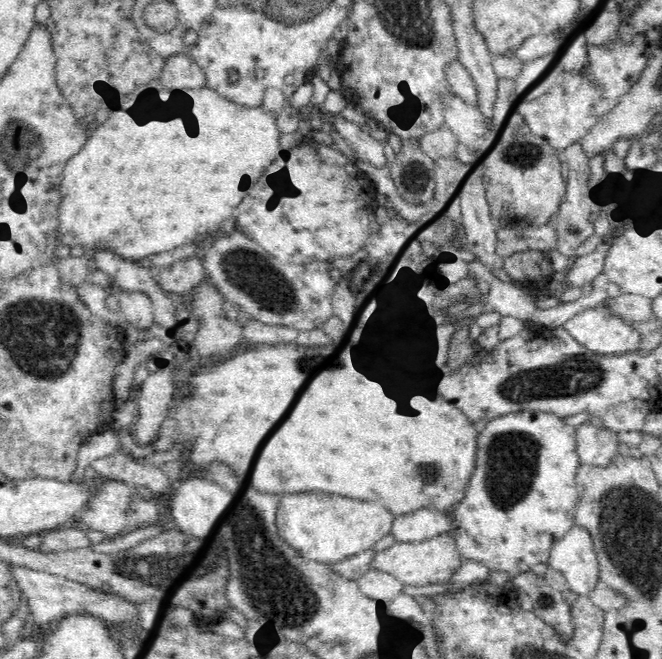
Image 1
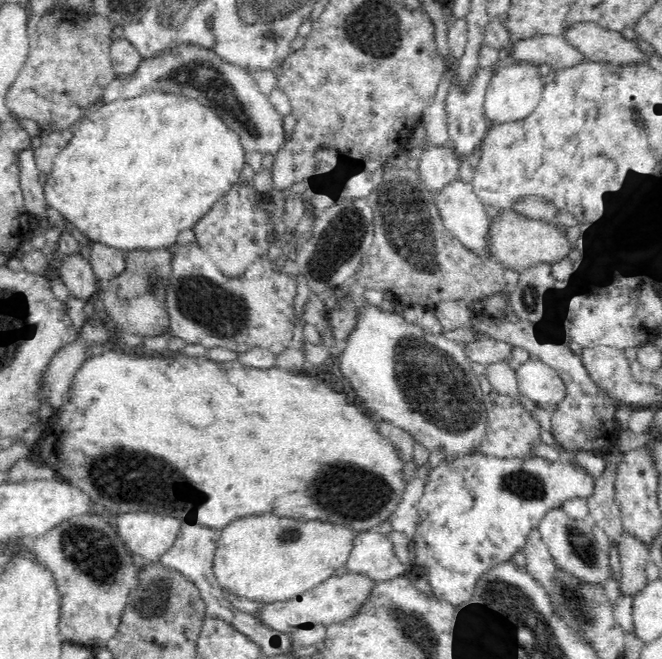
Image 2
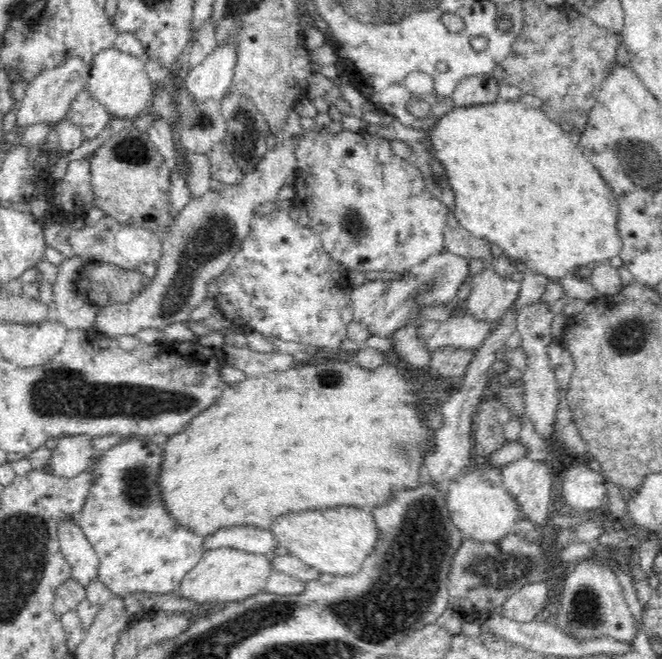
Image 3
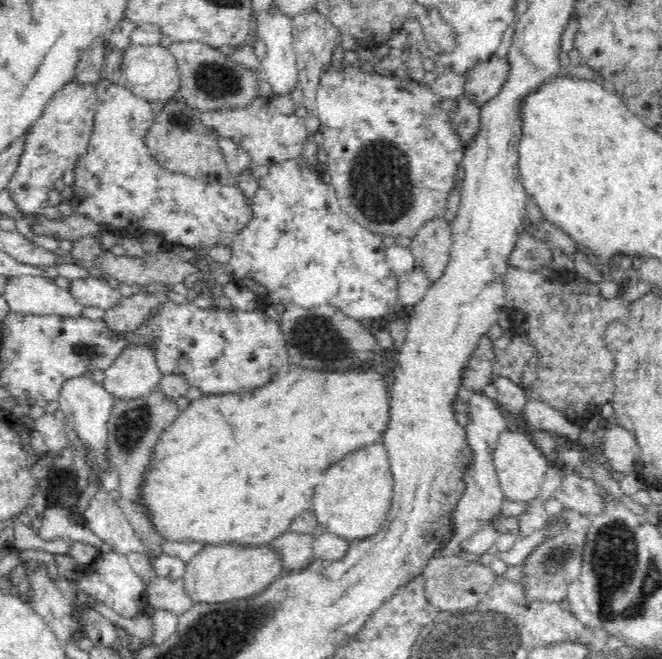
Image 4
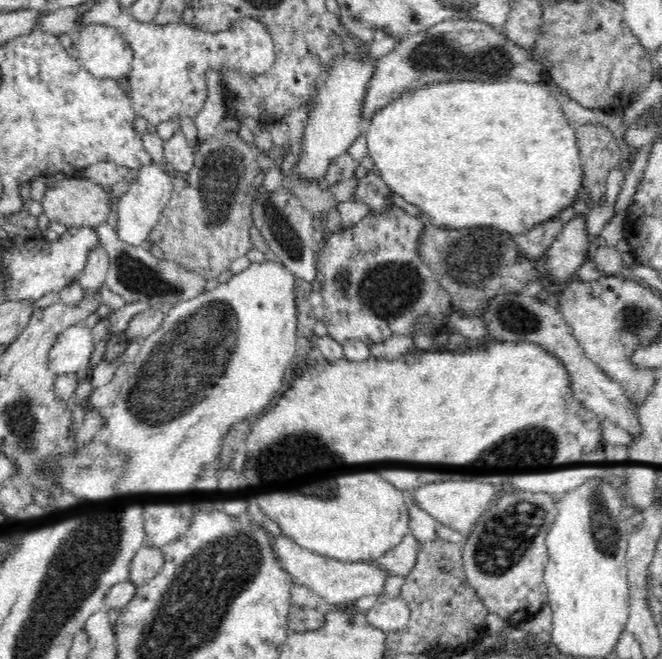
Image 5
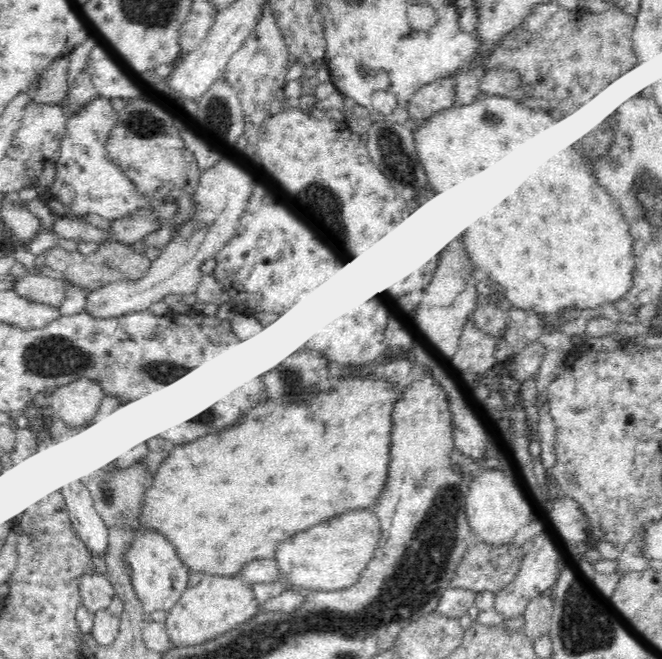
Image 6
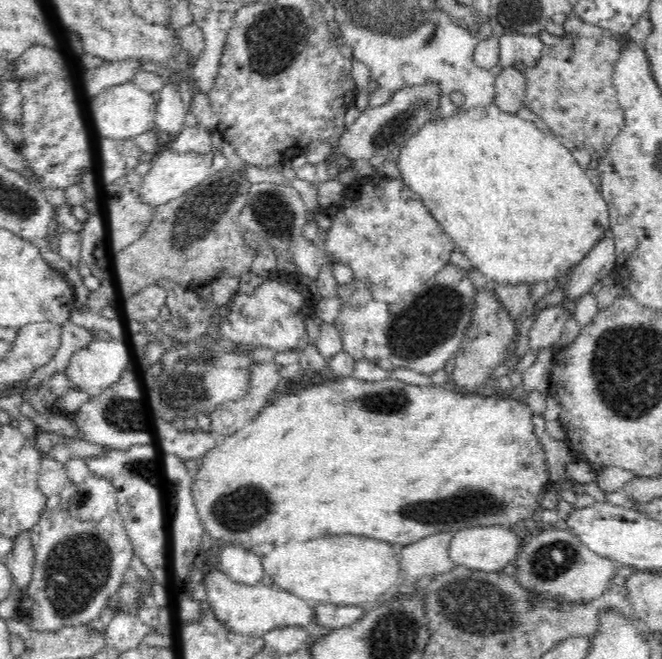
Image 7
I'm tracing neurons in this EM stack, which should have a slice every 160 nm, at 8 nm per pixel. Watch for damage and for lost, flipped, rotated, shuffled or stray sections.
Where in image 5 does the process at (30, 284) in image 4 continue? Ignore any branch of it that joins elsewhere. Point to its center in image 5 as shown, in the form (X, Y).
(70, 352)

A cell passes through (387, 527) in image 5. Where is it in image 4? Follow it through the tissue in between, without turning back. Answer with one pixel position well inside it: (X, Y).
(352, 500)

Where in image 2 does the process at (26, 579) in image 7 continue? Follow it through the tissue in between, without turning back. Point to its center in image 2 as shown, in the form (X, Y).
(633, 557)

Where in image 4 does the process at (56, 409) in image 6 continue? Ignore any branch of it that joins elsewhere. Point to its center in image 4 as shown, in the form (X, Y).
(136, 371)

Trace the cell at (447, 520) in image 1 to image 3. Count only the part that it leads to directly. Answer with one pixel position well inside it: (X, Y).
(257, 540)

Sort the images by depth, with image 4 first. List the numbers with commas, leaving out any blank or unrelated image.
4, 6, 3, 1, 7, 2, 5

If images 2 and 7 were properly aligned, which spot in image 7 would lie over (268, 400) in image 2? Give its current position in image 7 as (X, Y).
(360, 411)

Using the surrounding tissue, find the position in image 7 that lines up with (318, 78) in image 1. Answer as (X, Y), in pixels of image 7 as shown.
(366, 103)

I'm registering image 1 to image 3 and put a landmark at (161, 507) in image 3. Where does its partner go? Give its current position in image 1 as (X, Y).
(498, 495)

